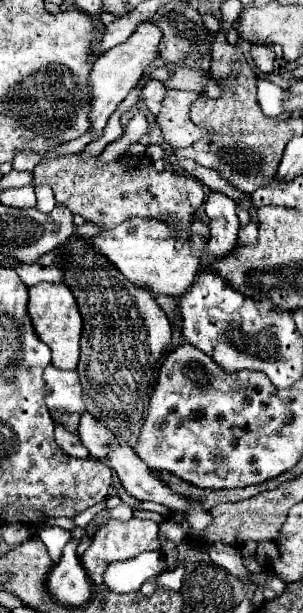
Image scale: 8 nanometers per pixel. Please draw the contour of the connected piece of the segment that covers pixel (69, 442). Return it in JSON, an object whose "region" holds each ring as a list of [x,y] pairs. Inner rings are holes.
{"region":[[[56,422],[56,442],[64,452],[68,452],[68,456],[76,456],[76,458],[88,458],[90,456],[88,450],[82,446],[78,432],[70,432],[60,422]]]}

